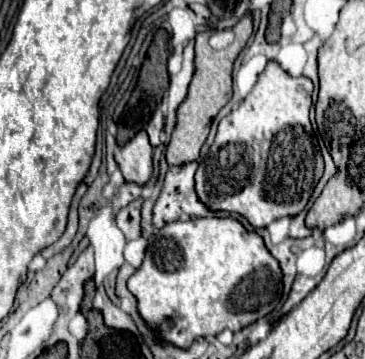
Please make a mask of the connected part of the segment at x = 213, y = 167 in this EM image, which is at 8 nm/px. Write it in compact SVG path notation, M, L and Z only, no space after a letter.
M268 62L252 92L234 112L220 120L210 154L196 170L198 198L210 210L242 214L254 228L262 228L306 208L324 172L308 118L312 90L310 78L294 78L278 62Z

